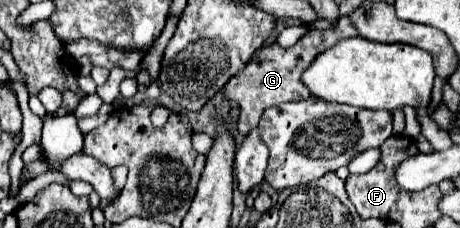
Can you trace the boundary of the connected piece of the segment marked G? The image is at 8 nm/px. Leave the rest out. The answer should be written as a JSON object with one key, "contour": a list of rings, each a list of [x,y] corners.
{"contour":[[[342,16],[338,20],[338,26],[336,28],[332,28],[332,30],[314,30],[314,28],[310,28],[290,48],[280,48],[278,44],[266,44],[264,48],[260,48],[260,52],[246,64],[246,68],[242,68],[242,72],[238,72],[234,78],[230,78],[228,84],[222,88],[224,98],[228,102],[238,102],[240,108],[242,108],[242,118],[240,118],[238,132],[242,136],[246,136],[246,132],[258,128],[258,120],[260,120],[262,112],[266,108],[270,108],[270,106],[278,106],[278,104],[284,104],[284,102],[312,98],[312,92],[302,82],[302,74],[306,72],[306,68],[324,50],[332,48],[340,40],[354,38],[354,36],[358,36],[356,28],[352,28],[350,20],[346,16]]]}

